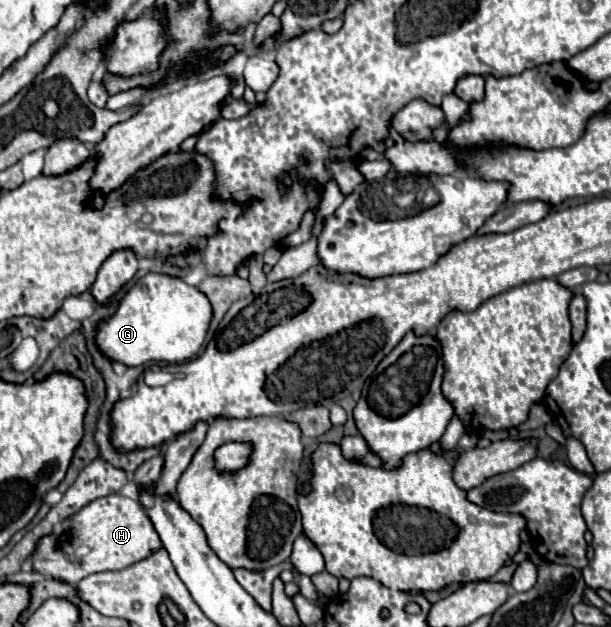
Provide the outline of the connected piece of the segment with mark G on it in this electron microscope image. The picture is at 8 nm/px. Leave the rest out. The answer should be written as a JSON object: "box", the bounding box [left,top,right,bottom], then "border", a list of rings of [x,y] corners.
{"box":[95,274,211,366],"border":[[[147,274],[125,292],[115,314],[99,324],[95,344],[105,358],[125,366],[141,366],[145,362],[177,364],[193,358],[201,350],[211,316],[211,304],[197,288],[173,276]]]}

